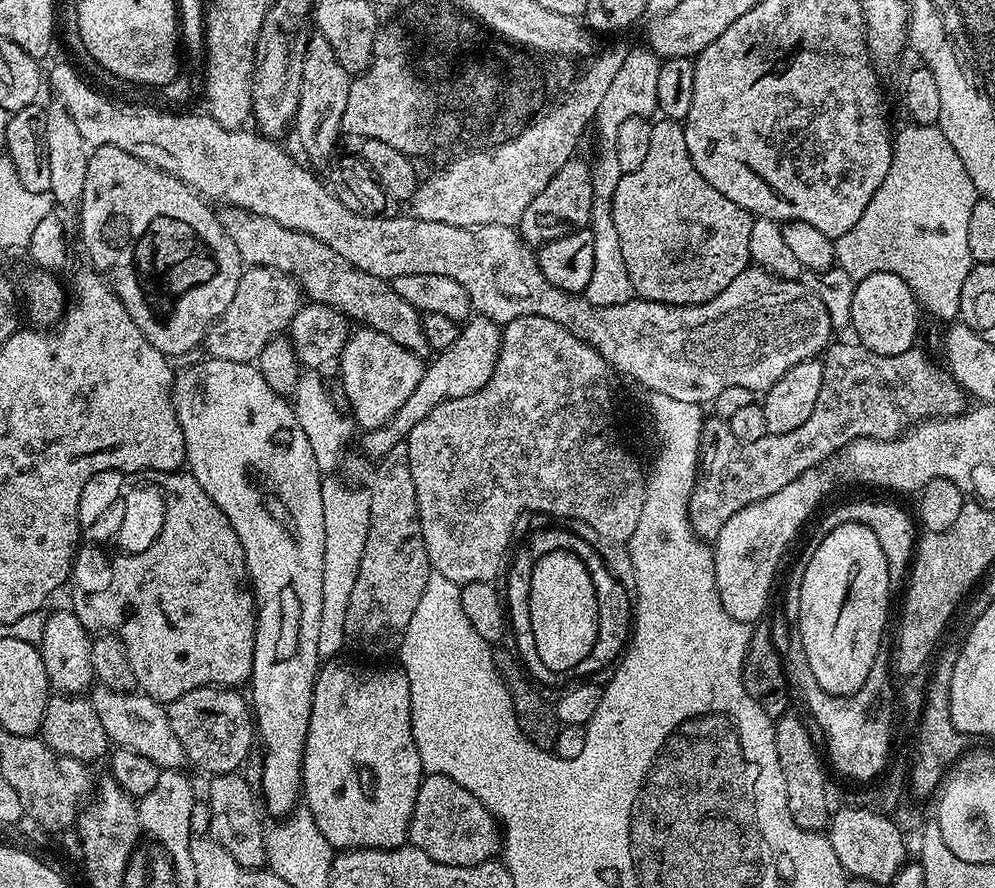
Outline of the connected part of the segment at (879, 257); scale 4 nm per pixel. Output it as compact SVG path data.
M911 122L905 123L905 125L901 132L895 133L892 146L892 165L886 178L882 178L882 186L878 186L878 190L874 190L874 198L870 198L870 206L866 206L866 210L862 210L862 218L858 218L858 222L854 222L854 226L850 226L850 230L846 230L846 234L835 237L836 264L842 270L846 270L846 274L850 274L855 281L866 278L875 272L898 274L898 278L902 278L906 282L906 286L910 286L910 290L916 295L916 303L925 313L930 312L938 319L944 320L943 322L952 322L959 317L962 286L966 283L966 274L970 274L974 263L970 254L970 241L967 240L966 233L970 226L970 210L976 204L978 193L974 182L970 182L970 174L966 174L966 166L962 166L962 158L958 158L958 150L954 150L954 146L950 146L950 141L947 140L946 134L942 134L940 127L935 124L914 124Z

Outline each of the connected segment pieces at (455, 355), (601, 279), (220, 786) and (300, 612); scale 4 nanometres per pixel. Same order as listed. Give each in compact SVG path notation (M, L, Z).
M473 315L461 327L458 338L452 345L431 357L432 365L429 368L427 365L421 371L418 386L414 386L414 394L410 394L410 398L402 402L402 406L393 414L390 422L377 428L369 428L363 433L363 455L368 458L385 456L390 450L394 450L394 446L407 441L410 430L414 430L414 426L418 426L418 422L426 418L426 414L430 414L434 406L446 400L463 398L482 390L494 374L495 363L498 362L501 333L501 325L485 316Z
M641 46L633 52L624 52L624 61L614 77L614 82L607 88L607 93L602 98L602 104L598 106L598 112L594 121L594 132L600 137L596 140L596 161L591 161L592 189L592 223L590 231L594 234L594 274L590 274L590 282L583 292L585 300L589 300L594 306L618 306L622 302L633 299L634 293L630 282L630 270L626 270L626 257L622 255L622 241L618 238L618 230L614 226L614 214L612 213L612 199L614 190L618 190L618 182L624 177L624 171L618 164L615 150L615 138L618 128L626 119L648 118L651 112L657 111L658 102L658 70L662 63L651 48Z
M239 771L227 772L209 779L206 799L210 806L210 835L222 846L226 846L228 853L242 866L264 868L268 859L268 842L266 824L260 821L262 808L254 788L252 793L251 786L240 775Z
M204 358L201 364L188 368L184 373L177 375L172 381L172 401L174 410L178 414L178 426L182 426L182 438L186 442L186 468L210 494L210 498L226 514L230 526L234 526L234 534L238 534L238 542L242 542L242 550L248 567L248 578L252 595L256 597L256 637L254 638L254 666L250 689L250 707L254 713L254 728L258 733L258 740L264 743L264 765L260 768L260 788L263 807L276 816L283 818L297 807L302 796L302 773L304 771L304 747L308 737L308 723L312 709L312 691L316 685L316 673L320 670L322 657L320 657L320 623L324 620L324 600L326 594L322 590L322 558L326 550L326 522L322 518L322 479L321 470L314 460L314 453L310 450L310 443L295 417L293 405L285 397L274 394L266 378L256 368L255 363L226 362Z

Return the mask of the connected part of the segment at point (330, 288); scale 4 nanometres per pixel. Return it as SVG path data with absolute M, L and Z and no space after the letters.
M231 206L221 207L218 215L230 242L238 246L238 254L245 265L282 270L287 276L295 278L301 293L309 301L336 308L349 321L386 334L386 338L398 342L398 346L410 350L416 356L424 358L429 355L426 334L422 334L422 313L406 302L402 294L395 292L389 281L374 274L366 274L366 270L358 270L358 266L346 262L338 250L330 250L326 242L305 232L290 230L265 216Z

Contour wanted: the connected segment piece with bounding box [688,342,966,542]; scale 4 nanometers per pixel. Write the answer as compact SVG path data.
M858 342L852 344L836 344L829 343L828 347L822 353L824 361L824 369L822 370L822 391L818 394L818 402L814 402L814 411L810 414L810 418L806 418L806 422L802 422L802 426L798 426L798 430L790 430L790 434L774 434L766 435L758 438L758 442L742 442L738 438L734 438L733 432L726 420L721 420L719 416L712 414L700 425L700 462L696 470L696 481L694 482L694 490L690 494L690 502L688 503L688 517L692 523L692 529L695 530L697 536L705 541L715 541L716 536L722 530L722 526L726 526L726 522L730 522L730 518L734 518L734 514L738 514L738 510L742 510L746 506L750 506L754 502L762 502L762 498L770 498L770 494L778 494L778 490L782 490L782 486L790 486L790 482L794 482L796 478L802 474L806 474L806 470L818 468L821 464L832 459L840 449L845 448L850 442L861 440L862 438L874 438L875 440L893 440L895 436L901 436L906 429L912 427L913 424L929 418L939 418L942 416L959 416L965 411L966 393L961 388L959 382L952 376L952 373L943 367L935 368L932 360L924 352L919 352L919 347L912 347L902 354L874 354L870 349L864 348Z

